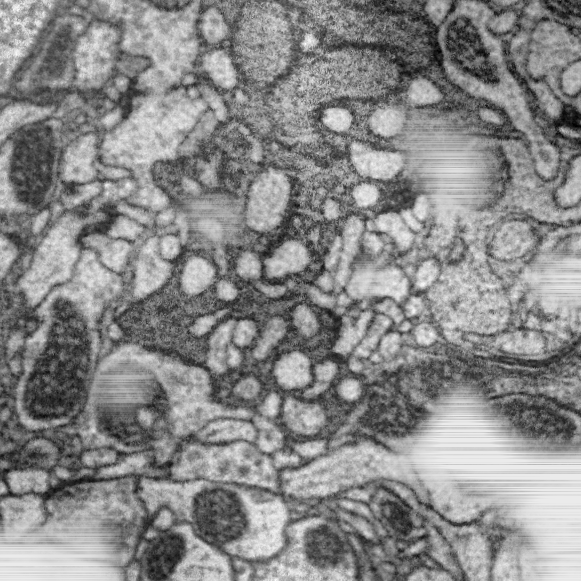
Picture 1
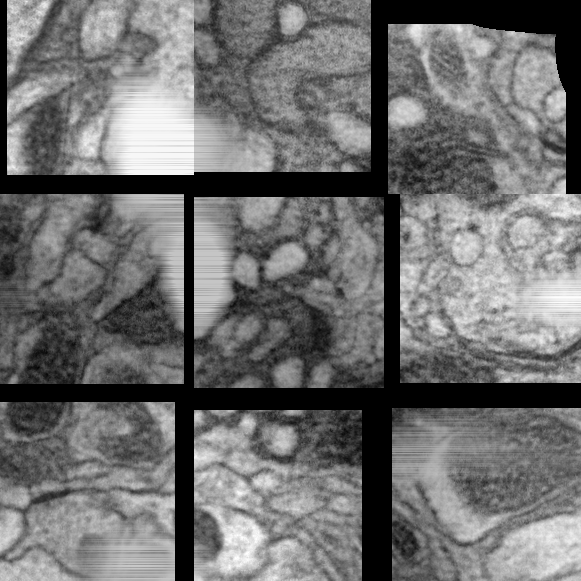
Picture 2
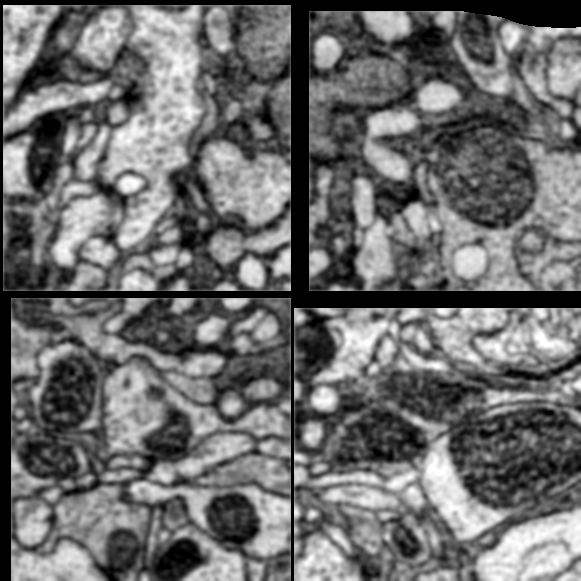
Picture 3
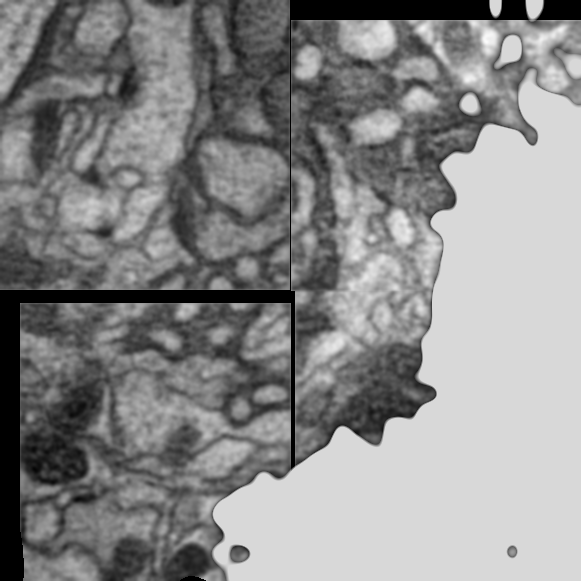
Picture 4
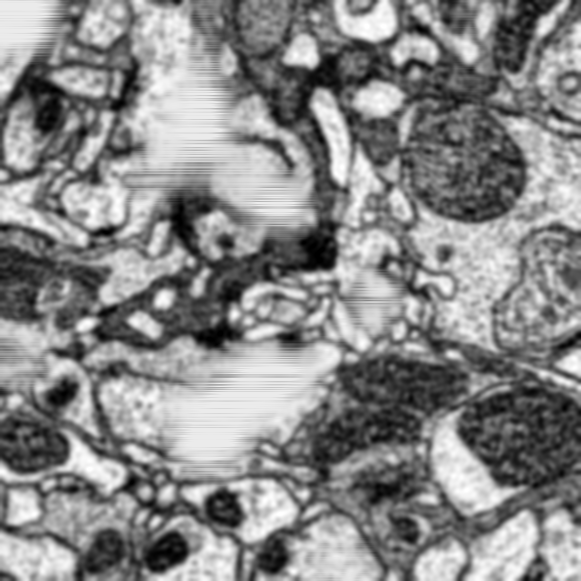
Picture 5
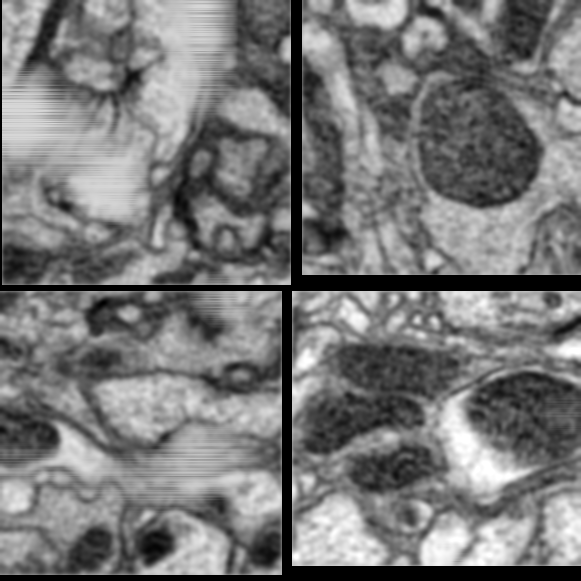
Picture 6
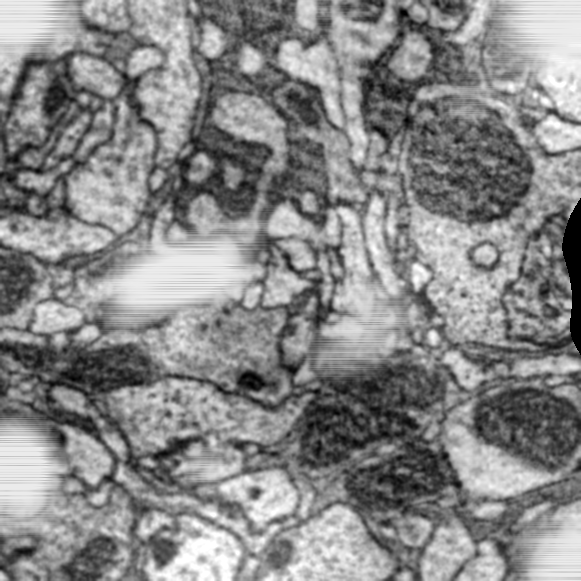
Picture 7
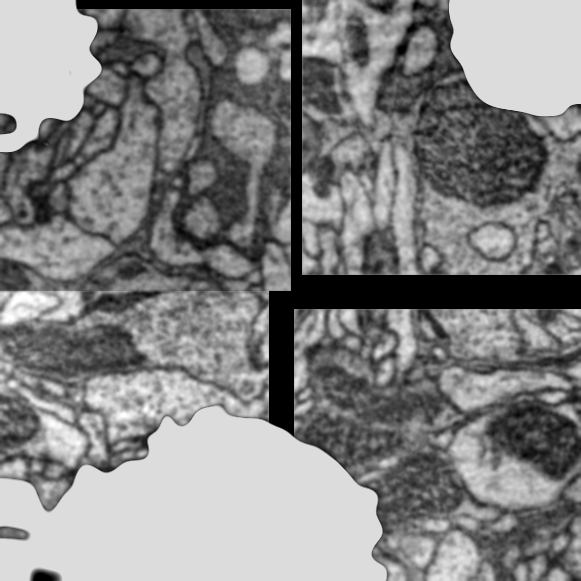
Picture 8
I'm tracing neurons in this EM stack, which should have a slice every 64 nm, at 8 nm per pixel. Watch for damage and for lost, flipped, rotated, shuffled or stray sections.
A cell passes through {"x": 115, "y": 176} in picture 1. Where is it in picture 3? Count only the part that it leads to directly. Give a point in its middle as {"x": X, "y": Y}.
{"x": 129, "y": 184}

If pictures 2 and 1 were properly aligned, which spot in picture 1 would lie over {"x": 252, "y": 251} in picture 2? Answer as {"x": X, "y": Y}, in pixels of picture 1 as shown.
{"x": 255, "y": 249}

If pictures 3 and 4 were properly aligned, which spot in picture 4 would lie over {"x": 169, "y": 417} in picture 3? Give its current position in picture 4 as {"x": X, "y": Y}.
{"x": 177, "y": 422}

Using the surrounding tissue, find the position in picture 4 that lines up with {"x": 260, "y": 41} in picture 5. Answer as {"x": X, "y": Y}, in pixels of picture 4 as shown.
{"x": 259, "y": 40}

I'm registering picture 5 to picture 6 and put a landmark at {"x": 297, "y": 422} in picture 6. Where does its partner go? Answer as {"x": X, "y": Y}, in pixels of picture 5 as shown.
{"x": 296, "y": 437}

